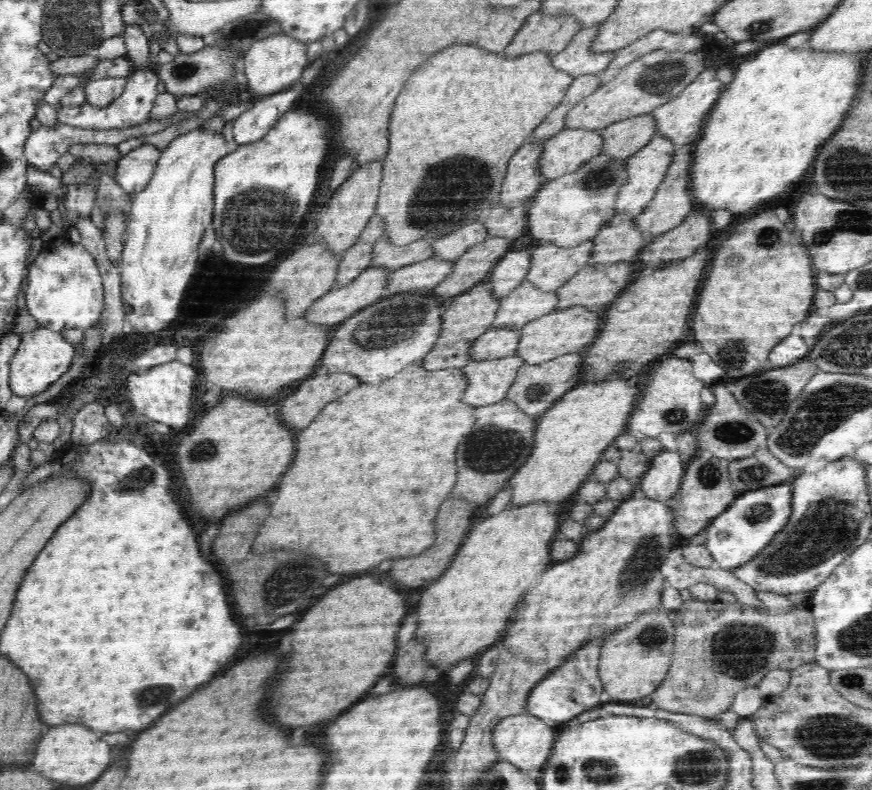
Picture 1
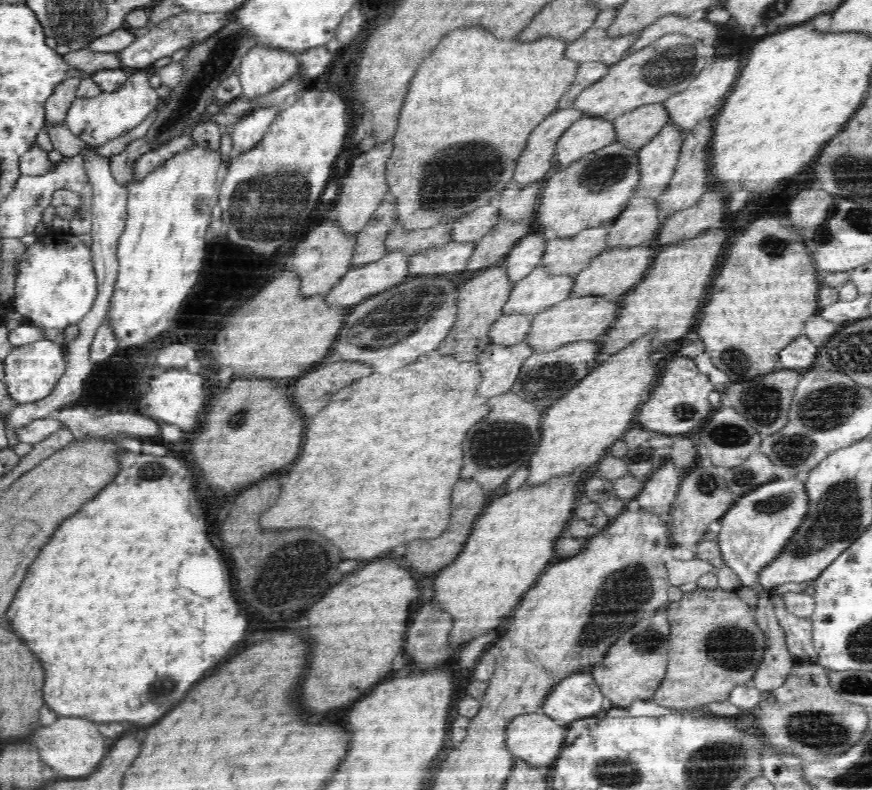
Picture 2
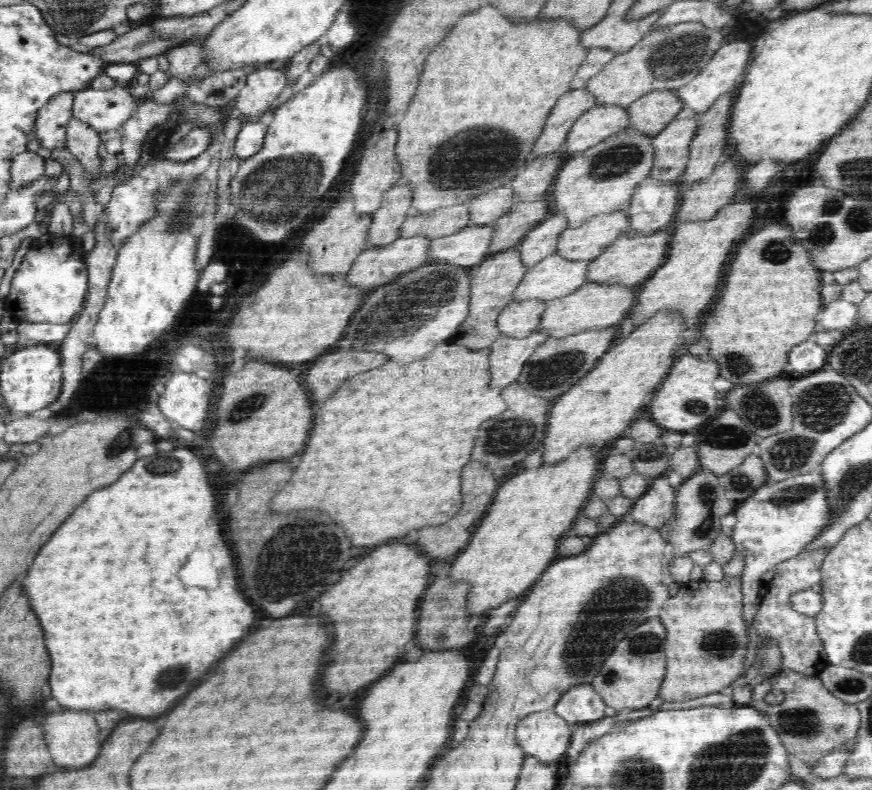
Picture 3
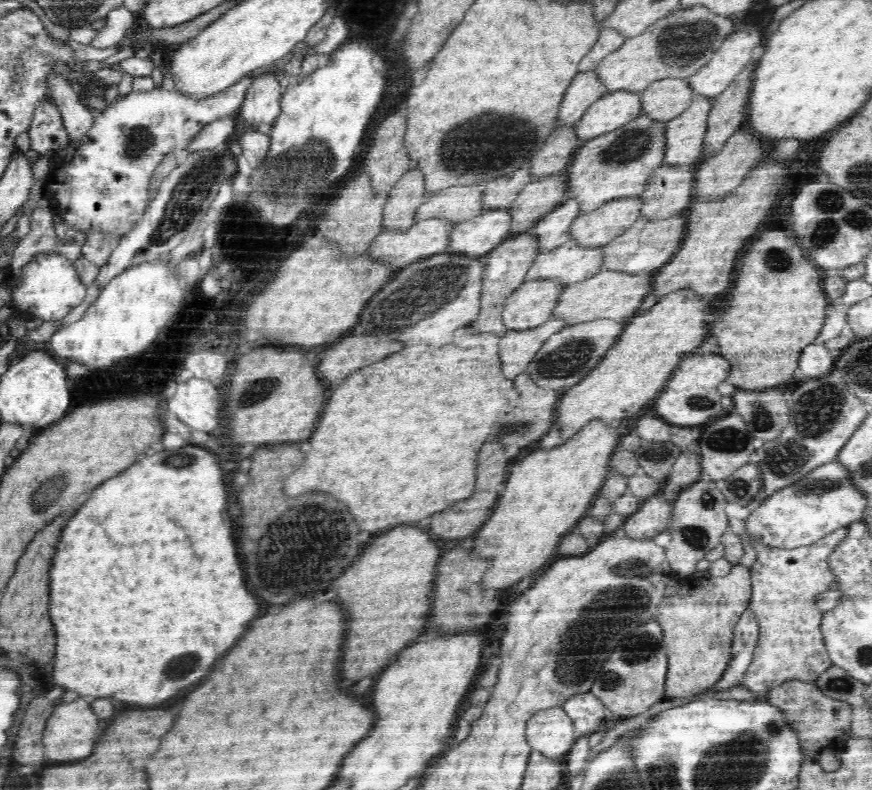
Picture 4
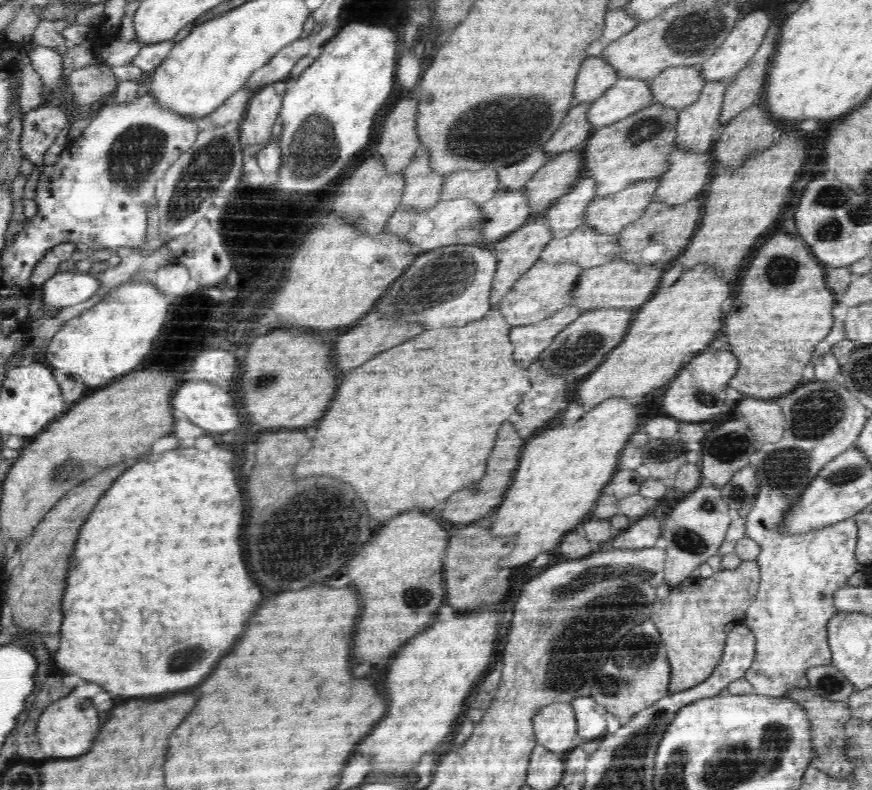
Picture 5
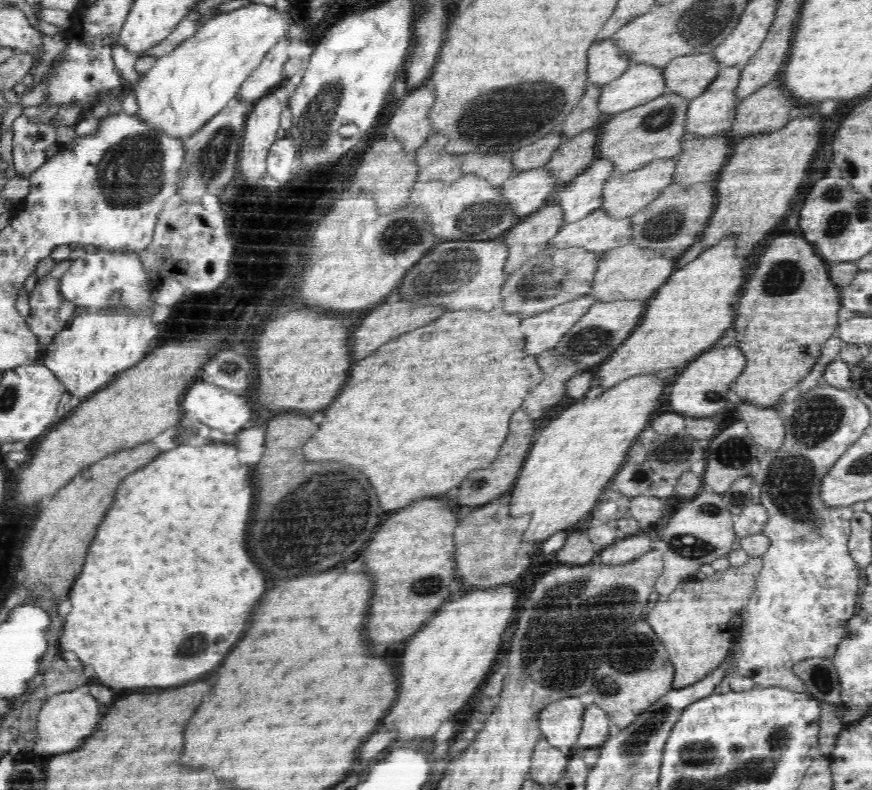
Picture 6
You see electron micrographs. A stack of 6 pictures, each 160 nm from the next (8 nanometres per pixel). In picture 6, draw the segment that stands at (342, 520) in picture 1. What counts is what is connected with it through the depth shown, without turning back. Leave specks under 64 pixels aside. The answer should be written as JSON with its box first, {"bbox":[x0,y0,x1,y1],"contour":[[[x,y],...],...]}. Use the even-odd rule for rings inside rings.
{"bbox":[300,304,544,510],"contour":[[[502,304],[490,312],[460,310],[460,312],[442,314],[436,322],[432,322],[420,330],[414,330],[410,334],[402,334],[400,338],[380,346],[372,356],[364,358],[362,362],[356,362],[350,370],[346,386],[342,388],[338,398],[324,410],[324,422],[320,424],[318,432],[315,432],[309,442],[300,449],[302,454],[306,456],[306,460],[310,460],[310,462],[334,460],[334,462],[342,462],[342,464],[348,464],[348,466],[360,470],[366,478],[370,478],[370,484],[372,484],[372,488],[378,496],[378,502],[384,510],[406,508],[418,498],[430,498],[430,496],[444,494],[450,488],[458,486],[466,478],[468,472],[490,466],[498,457],[498,450],[508,434],[510,416],[514,414],[514,410],[520,408],[520,404],[524,402],[528,392],[534,386],[538,386],[538,382],[544,378],[544,374],[540,372],[540,368],[536,364],[536,358],[534,356],[530,358],[524,354],[524,338],[520,336],[520,318],[516,314],[504,314],[500,318],[494,318],[494,314],[504,314]]]}

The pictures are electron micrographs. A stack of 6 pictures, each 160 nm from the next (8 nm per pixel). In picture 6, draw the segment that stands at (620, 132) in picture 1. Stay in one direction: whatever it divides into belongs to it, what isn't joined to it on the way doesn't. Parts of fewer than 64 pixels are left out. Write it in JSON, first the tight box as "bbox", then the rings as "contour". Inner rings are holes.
{"bbox":[663,51,722,99],"contour":[[[712,51],[706,54],[678,56],[663,68],[668,93],[693,99],[704,94],[722,69]]]}

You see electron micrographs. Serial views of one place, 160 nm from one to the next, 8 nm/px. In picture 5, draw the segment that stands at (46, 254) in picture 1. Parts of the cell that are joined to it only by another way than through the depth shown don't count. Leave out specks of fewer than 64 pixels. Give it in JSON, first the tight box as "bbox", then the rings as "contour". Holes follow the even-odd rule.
{"bbox":[42,270,101,308],"contour":[[[69,270],[53,274],[42,286],[42,302],[45,306],[62,308],[77,305],[93,296],[101,282],[90,271]]]}

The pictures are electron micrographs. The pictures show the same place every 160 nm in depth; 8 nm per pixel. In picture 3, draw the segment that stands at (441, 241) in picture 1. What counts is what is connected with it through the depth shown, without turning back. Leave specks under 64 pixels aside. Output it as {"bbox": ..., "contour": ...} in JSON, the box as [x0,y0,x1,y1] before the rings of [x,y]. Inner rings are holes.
{"bbox":[469,184,513,226],"contour":[[[509,184],[478,195],[470,202],[469,226],[494,223],[513,205],[513,192]]]}

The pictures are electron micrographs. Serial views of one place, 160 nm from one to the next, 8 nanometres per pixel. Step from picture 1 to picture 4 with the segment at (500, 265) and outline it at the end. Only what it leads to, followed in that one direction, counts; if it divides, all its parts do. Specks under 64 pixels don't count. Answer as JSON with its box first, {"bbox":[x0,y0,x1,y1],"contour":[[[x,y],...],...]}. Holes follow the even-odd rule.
{"bbox":[533,198,579,252],"contour":[[[573,198],[563,200],[554,210],[548,212],[533,226],[538,241],[538,252],[550,252],[572,239],[570,226],[579,215],[579,204]]]}

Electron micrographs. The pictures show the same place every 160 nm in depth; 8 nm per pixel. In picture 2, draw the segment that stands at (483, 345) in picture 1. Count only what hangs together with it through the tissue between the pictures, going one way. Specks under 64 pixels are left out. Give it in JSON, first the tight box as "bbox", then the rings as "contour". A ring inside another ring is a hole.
{"bbox":[489,314,533,346],"contour":[[[503,314],[489,330],[491,344],[514,346],[529,333],[533,317],[526,314]]]}

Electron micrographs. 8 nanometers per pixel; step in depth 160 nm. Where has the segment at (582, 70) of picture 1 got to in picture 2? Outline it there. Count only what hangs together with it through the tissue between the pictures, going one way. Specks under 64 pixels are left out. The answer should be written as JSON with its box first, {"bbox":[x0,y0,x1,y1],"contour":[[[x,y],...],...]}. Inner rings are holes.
{"bbox":[565,6,641,67],"contour":[[[620,6],[598,13],[593,25],[585,33],[568,43],[565,57],[572,62],[601,62],[609,67],[622,59],[641,31],[610,38],[607,34]]]}

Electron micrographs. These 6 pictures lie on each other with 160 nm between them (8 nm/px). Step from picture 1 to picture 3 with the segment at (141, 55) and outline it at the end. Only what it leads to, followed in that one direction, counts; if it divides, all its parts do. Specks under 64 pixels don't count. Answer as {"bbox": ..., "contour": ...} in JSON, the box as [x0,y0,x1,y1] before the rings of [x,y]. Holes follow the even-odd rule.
{"bbox":[73,84,140,134],"contour":[[[118,84],[108,91],[105,89],[86,88],[82,91],[74,92],[73,117],[90,125],[99,134],[122,126],[128,118],[132,118],[132,114],[134,114],[134,110],[136,110],[140,100],[140,98],[132,96],[128,87],[129,84]]]}

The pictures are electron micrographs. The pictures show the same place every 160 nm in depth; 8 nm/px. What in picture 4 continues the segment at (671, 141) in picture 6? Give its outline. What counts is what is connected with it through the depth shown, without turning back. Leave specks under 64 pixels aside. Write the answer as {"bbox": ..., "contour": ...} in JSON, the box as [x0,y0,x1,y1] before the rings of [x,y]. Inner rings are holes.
{"bbox":[563,114,666,214],"contour":[[[641,114],[624,126],[583,143],[565,170],[567,191],[563,200],[577,198],[579,214],[586,214],[610,200],[641,195],[653,170],[663,164],[666,125]]]}

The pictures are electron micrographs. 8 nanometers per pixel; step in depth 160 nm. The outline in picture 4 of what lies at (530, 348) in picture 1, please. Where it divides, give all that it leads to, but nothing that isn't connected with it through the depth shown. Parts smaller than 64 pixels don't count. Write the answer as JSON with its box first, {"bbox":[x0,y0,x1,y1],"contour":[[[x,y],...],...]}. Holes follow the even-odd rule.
{"bbox":[552,270,653,326],"contour":[[[602,270],[592,278],[572,283],[564,288],[554,307],[552,318],[564,321],[565,326],[580,322],[590,322],[598,318],[614,319],[616,321],[634,316],[642,300],[651,290],[653,274],[628,274],[616,270]]]}

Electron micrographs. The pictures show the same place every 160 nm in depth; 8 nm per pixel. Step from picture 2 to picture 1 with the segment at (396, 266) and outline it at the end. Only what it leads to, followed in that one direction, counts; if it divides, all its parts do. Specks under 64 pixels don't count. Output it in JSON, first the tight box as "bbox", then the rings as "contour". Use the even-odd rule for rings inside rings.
{"bbox":[305,266,390,330],"contour":[[[383,266],[368,267],[348,286],[330,290],[313,301],[305,311],[305,319],[316,326],[327,326],[330,330],[336,328],[346,318],[380,300],[390,273]]]}

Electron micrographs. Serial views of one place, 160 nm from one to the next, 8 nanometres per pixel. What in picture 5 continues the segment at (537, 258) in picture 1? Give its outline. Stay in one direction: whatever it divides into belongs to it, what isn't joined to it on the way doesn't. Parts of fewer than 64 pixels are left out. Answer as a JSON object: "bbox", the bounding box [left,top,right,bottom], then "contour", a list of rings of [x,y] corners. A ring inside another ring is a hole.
{"bbox":[583,176,661,235],"contour":[[[661,176],[646,178],[610,196],[595,198],[585,212],[583,224],[600,235],[618,235],[630,222],[638,220],[653,201]]]}

